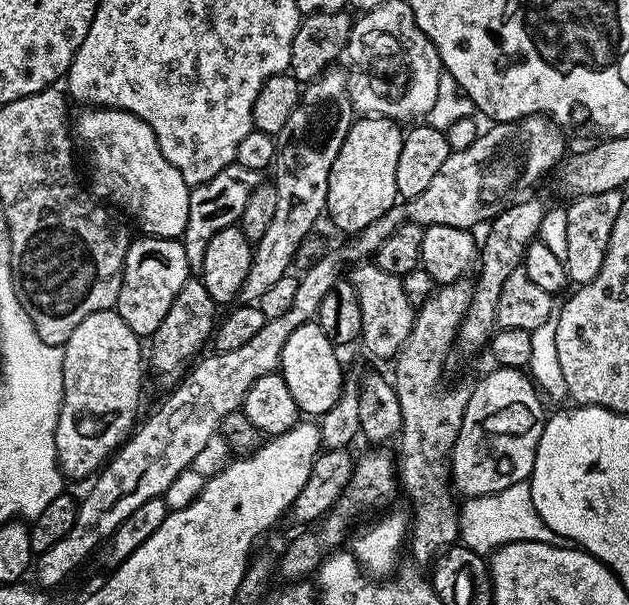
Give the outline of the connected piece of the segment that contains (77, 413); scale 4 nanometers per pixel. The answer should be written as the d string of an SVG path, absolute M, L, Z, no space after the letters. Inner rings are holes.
M114 310L102 311L77 325L73 337L59 351L59 404L53 421L51 464L56 480L71 489L79 489L96 479L121 453L136 426L139 415L139 394L143 391L145 347L140 336L125 325Z

